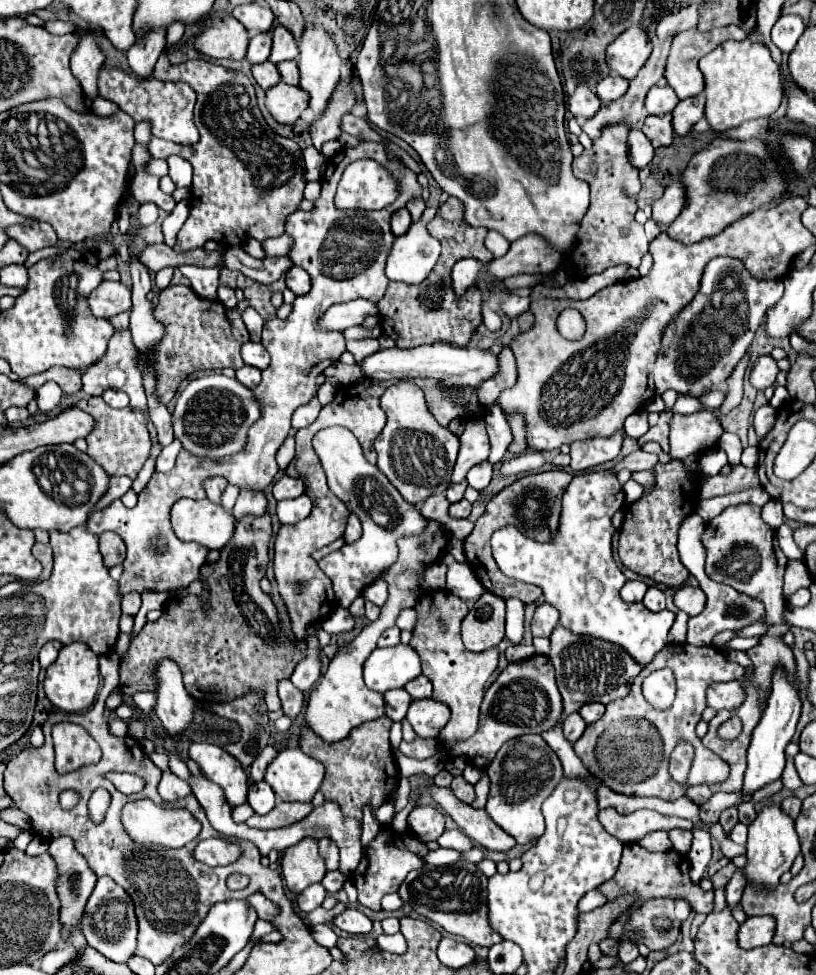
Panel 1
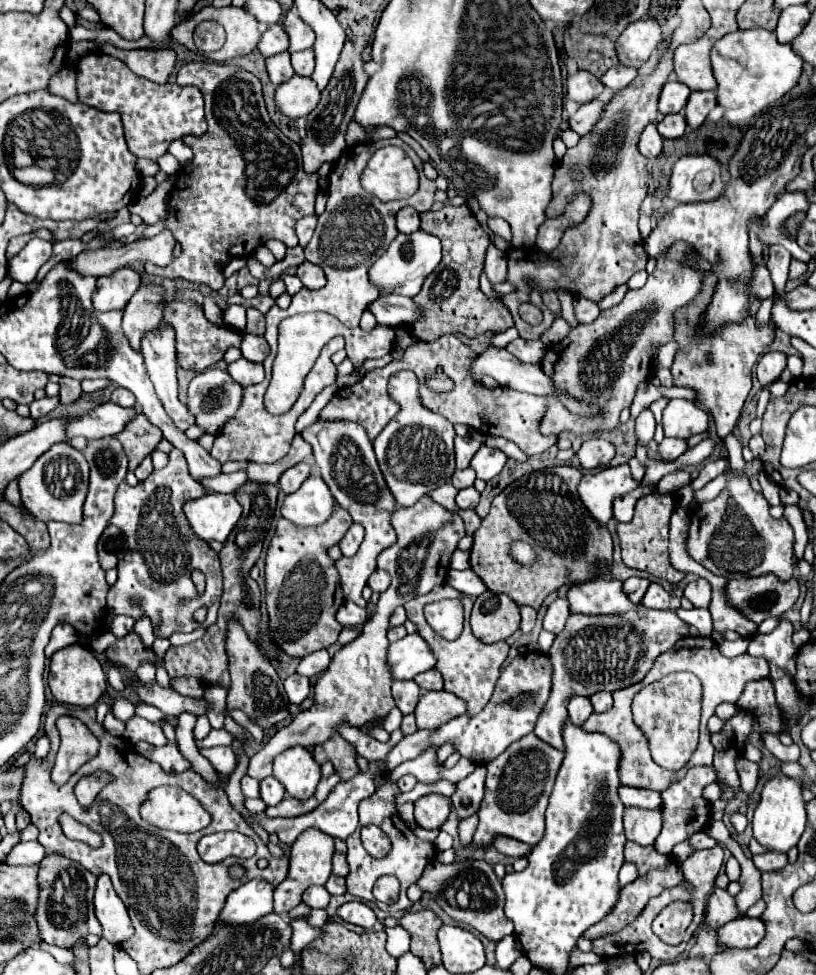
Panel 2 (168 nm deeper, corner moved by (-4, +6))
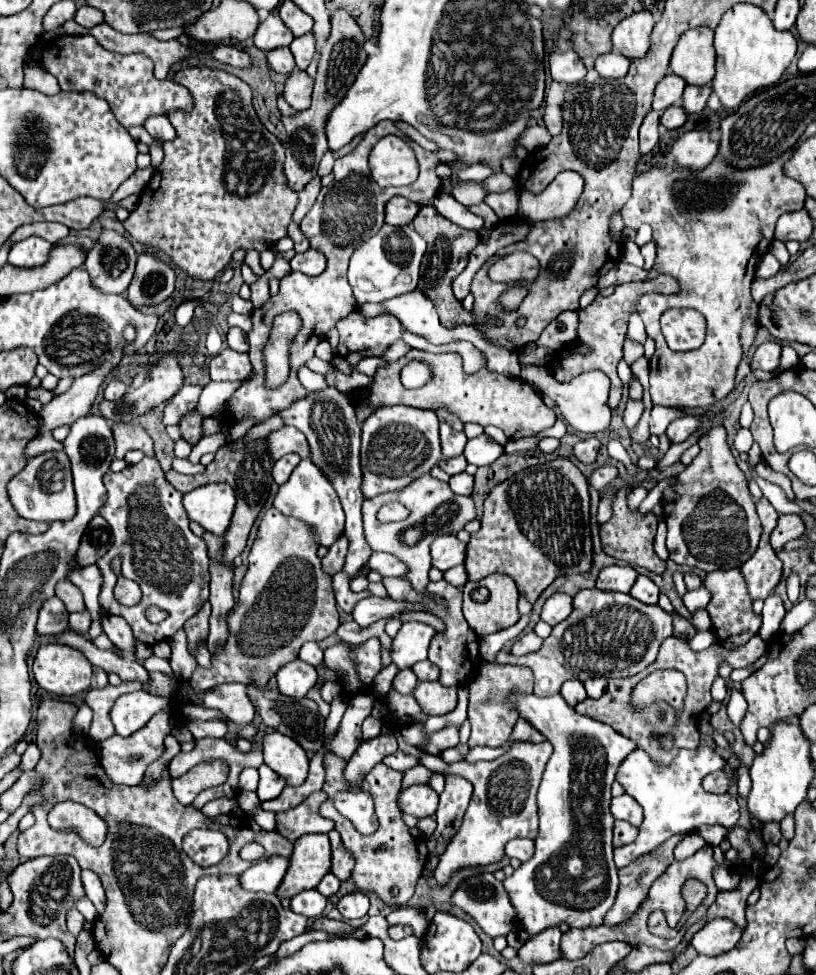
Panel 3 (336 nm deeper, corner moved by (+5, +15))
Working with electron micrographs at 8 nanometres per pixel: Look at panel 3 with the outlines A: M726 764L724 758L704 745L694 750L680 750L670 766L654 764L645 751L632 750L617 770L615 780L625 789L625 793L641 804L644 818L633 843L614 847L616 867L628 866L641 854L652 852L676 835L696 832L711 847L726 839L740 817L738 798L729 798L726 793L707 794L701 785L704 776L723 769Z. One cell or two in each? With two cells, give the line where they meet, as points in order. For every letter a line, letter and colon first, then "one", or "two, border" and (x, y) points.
A: two, border (695, 831), (704, 824), (717, 824), (724, 827), (728, 832)

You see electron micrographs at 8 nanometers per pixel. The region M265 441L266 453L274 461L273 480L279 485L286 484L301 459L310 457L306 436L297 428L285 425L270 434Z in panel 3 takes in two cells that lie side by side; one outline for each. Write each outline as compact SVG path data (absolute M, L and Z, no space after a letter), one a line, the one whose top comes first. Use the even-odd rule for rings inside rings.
M283 426L276 430L265 439L266 453L270 459L279 460L287 454L297 454L301 459L310 457L309 444L303 432L293 426Z
M294 453L287 454L283 458L274 461L272 468L273 480L279 485L286 484L299 462L301 462L301 457Z

